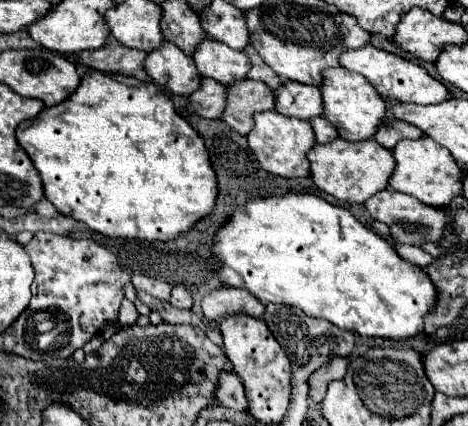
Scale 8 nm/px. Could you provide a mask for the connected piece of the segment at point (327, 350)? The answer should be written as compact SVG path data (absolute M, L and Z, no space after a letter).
M268 304L264 312L264 322L274 334L274 338L280 342L280 346L288 352L288 358L292 362L292 372L294 372L294 388L296 384L308 386L308 378L314 370L320 366L328 364L334 356L348 356L354 350L354 334L348 330L342 330L328 320L318 320L306 316L300 308L294 306L276 306Z

